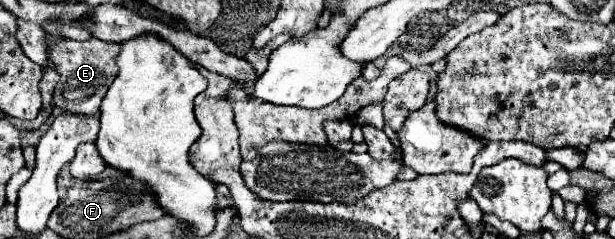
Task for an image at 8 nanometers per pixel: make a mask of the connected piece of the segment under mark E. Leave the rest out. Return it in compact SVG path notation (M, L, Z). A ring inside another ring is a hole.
M93 38L89 42L61 40L61 42L53 44L49 54L61 74L61 80L53 92L55 106L65 112L71 112L71 114L83 114L83 116L99 114L101 98L105 96L107 88L111 86L111 80L117 74L117 66L115 66L113 58L119 54L119 44L103 42L97 38Z

